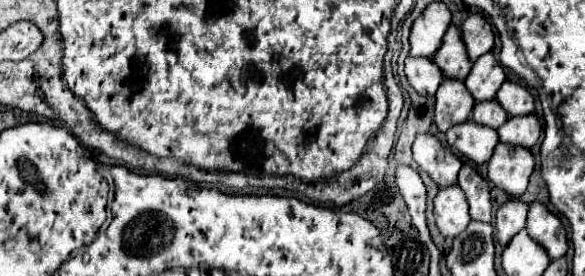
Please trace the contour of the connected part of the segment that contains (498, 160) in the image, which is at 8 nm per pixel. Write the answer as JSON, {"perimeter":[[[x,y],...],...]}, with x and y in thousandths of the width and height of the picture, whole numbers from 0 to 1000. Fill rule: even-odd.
{"perimeter":[[[853,522],[832,594],[836,652],[874,717],[891,717],[911,623],[911,565],[904,543]]]}

